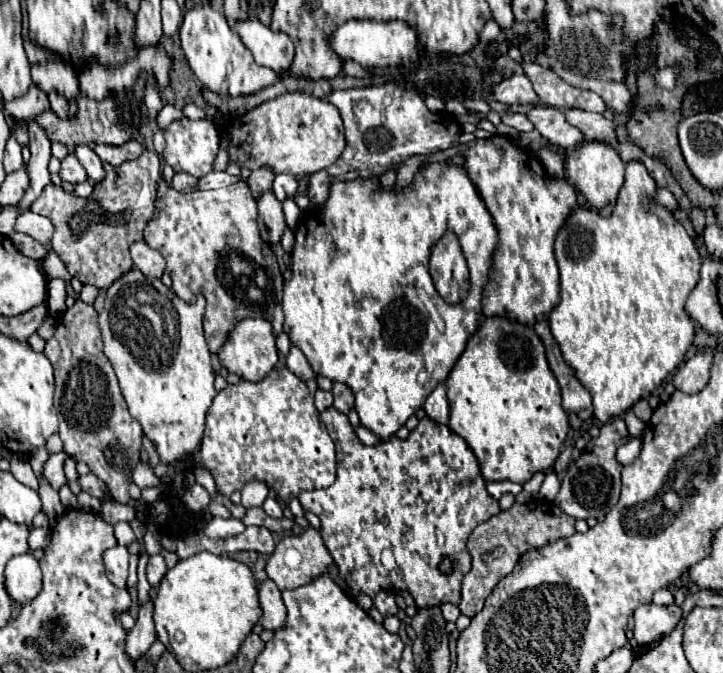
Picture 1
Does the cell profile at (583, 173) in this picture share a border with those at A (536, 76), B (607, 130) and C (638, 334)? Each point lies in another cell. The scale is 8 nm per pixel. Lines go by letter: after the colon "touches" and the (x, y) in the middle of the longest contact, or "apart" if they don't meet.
A: apart
B: touches (599, 141)
C: touches (623, 184)

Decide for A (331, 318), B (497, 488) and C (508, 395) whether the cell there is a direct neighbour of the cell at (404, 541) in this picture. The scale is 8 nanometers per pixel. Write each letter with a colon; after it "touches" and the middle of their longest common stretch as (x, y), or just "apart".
A: touches (388, 439)
B: touches (489, 493)
C: touches (471, 451)

